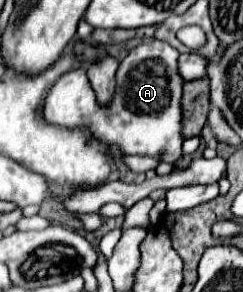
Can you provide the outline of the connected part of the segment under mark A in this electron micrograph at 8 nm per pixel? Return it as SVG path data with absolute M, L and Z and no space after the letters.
M157 39L131 49L117 71L115 99L107 109L97 107L85 67L73 69L49 89L43 103L43 119L61 127L89 127L99 141L119 145L125 155L151 155L175 163L183 143L179 133L183 81L179 81L179 73L175 73L177 57L179 53L171 45Z

